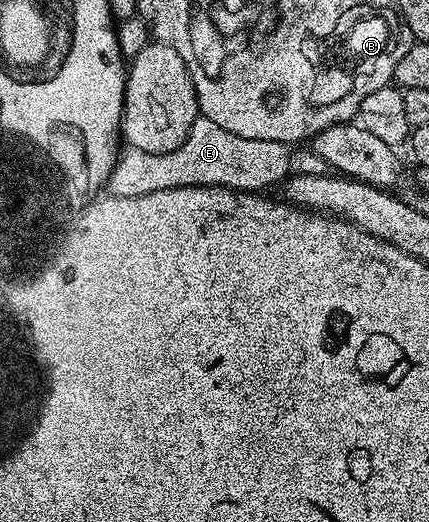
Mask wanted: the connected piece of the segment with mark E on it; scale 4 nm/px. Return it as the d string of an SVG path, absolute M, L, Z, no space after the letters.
M202 115L196 117L185 142L169 152L145 152L124 146L107 183L112 196L131 198L177 186L217 186L239 192L262 192L290 176L290 146L279 140L246 139L225 131Z

